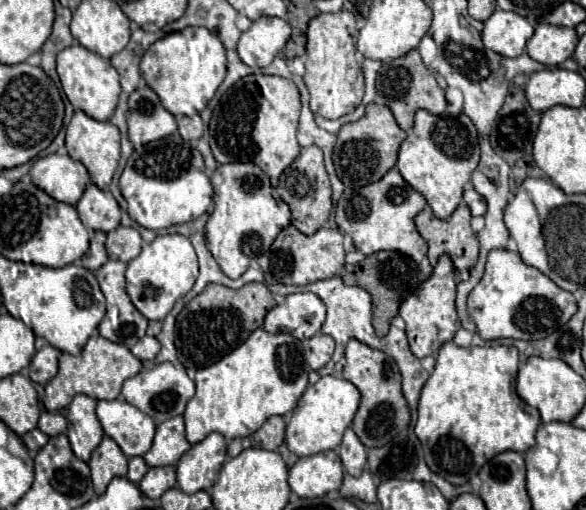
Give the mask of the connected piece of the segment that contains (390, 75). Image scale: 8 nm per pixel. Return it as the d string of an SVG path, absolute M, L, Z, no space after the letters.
M417 49L409 51L407 55L387 61L381 65L379 73L377 73L377 103L383 103L391 109L391 113L395 115L395 121L399 123L401 129L409 131L413 127L413 115L417 109L425 109L433 115L441 115L447 107L445 101L445 91L437 85L435 75L423 65L421 55Z

